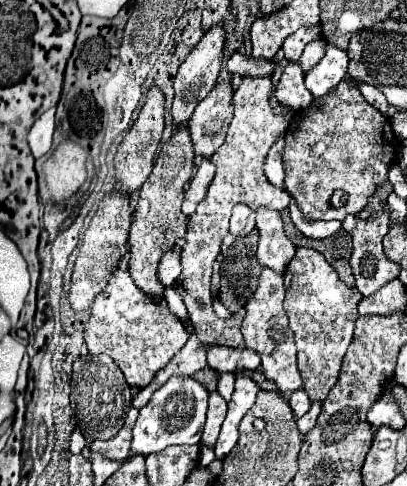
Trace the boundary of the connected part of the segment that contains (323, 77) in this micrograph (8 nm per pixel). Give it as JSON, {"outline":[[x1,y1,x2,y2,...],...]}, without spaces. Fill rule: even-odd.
{"outline":[[327,43,321,61,305,75,305,85,313,93,313,97,327,95,341,79,345,79,347,65,349,65,347,53]]}

